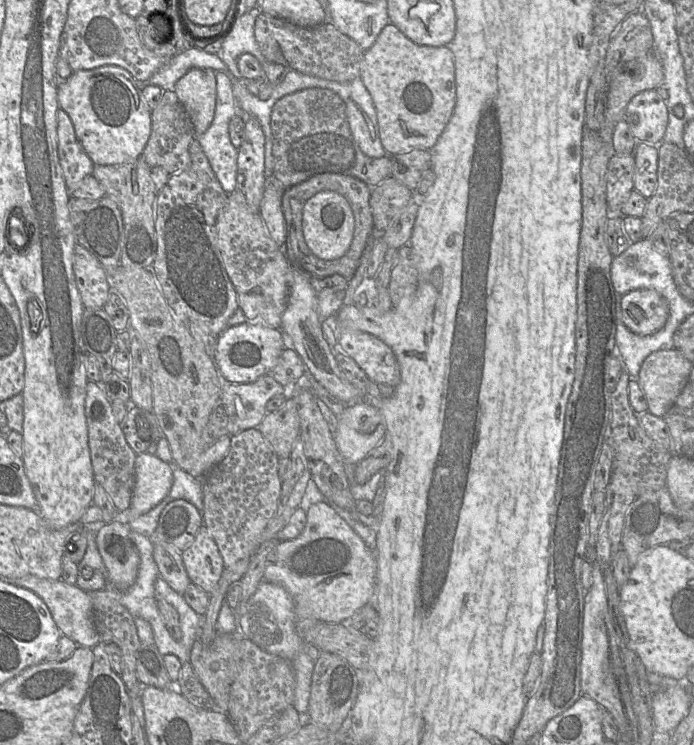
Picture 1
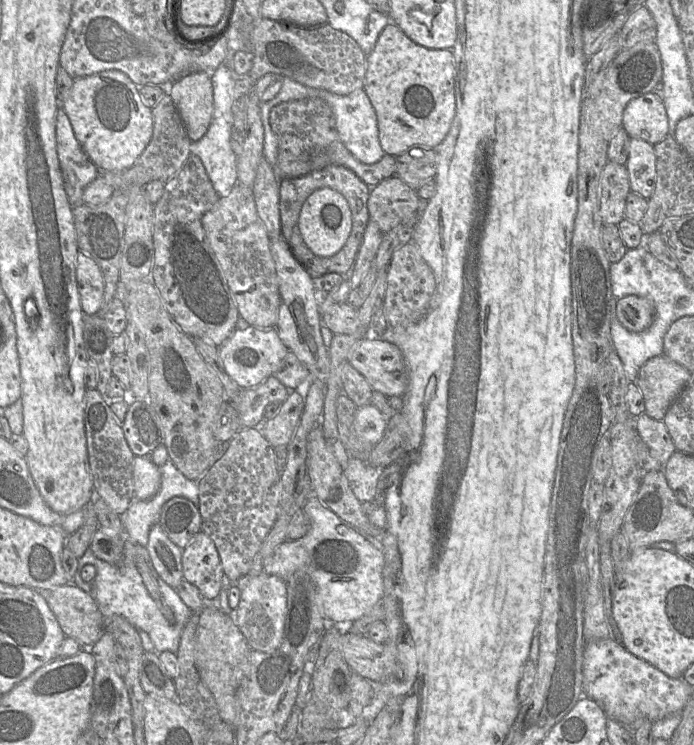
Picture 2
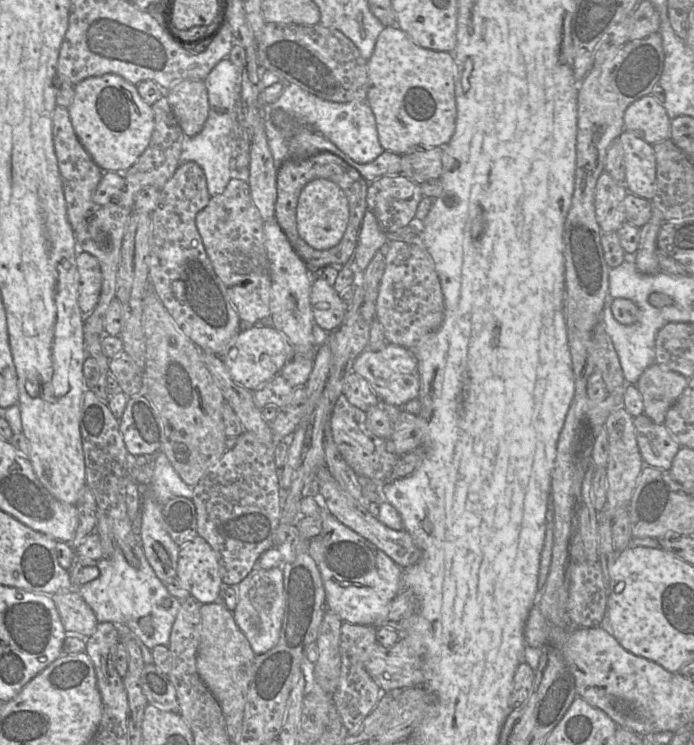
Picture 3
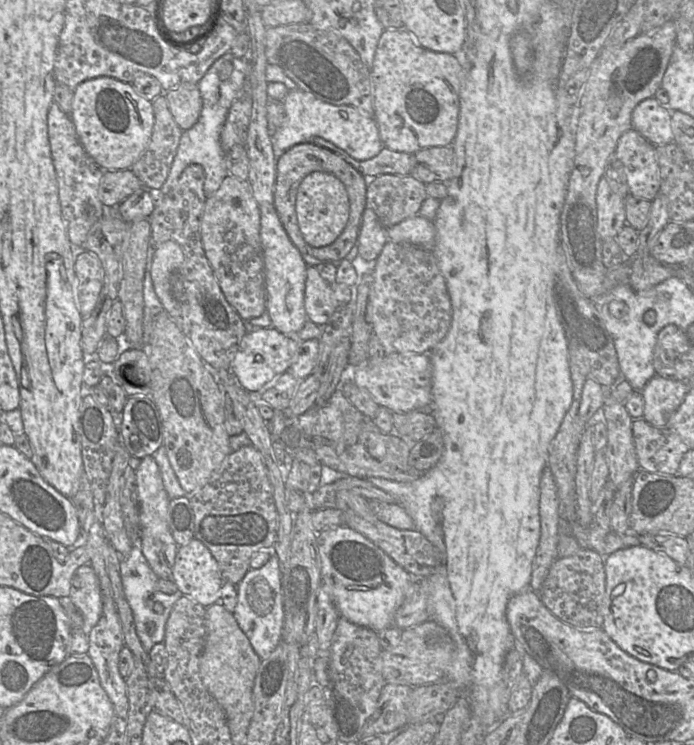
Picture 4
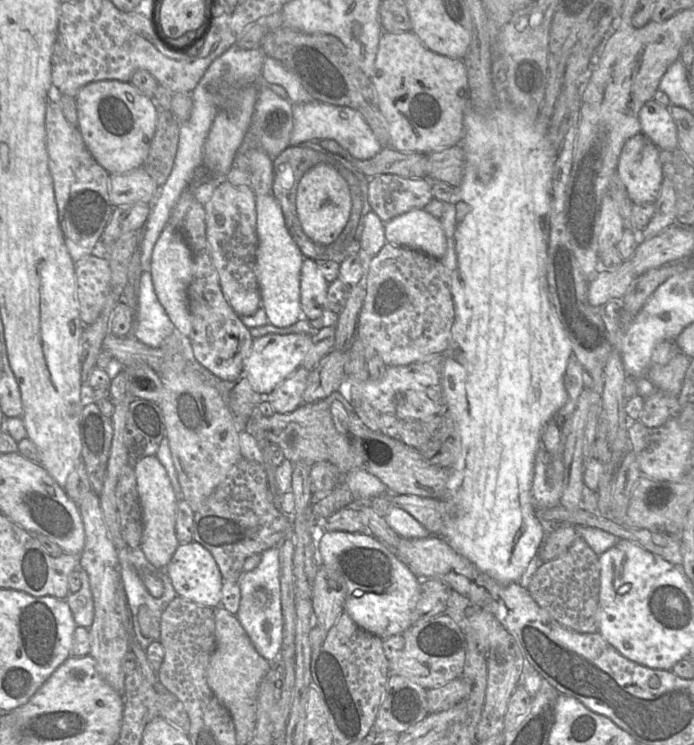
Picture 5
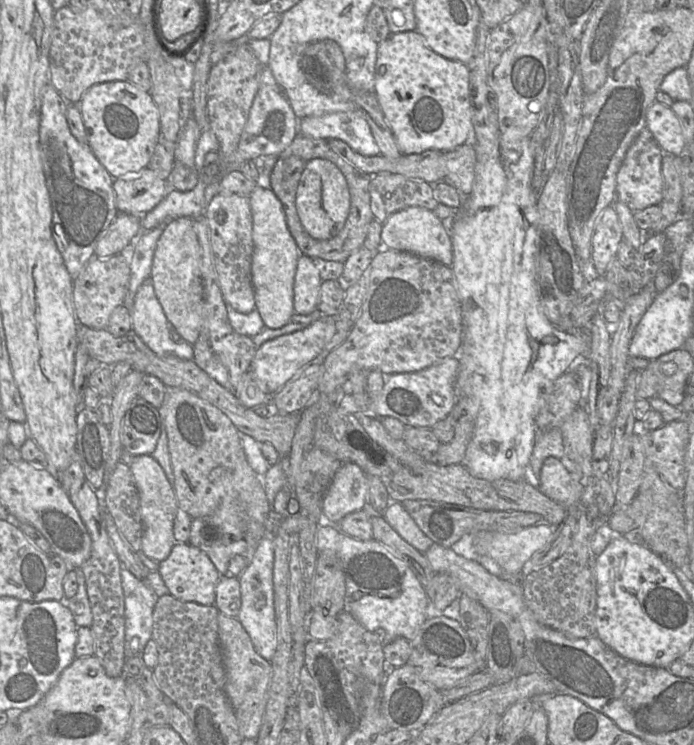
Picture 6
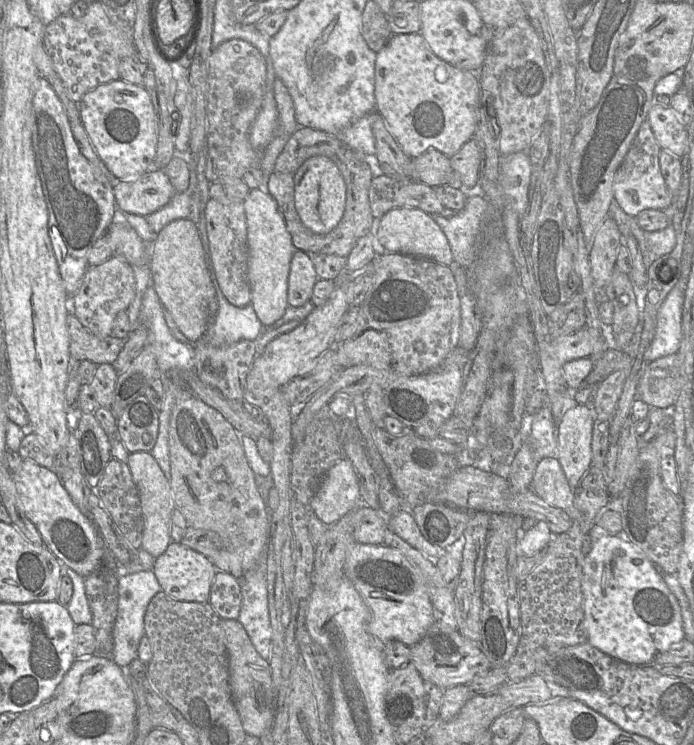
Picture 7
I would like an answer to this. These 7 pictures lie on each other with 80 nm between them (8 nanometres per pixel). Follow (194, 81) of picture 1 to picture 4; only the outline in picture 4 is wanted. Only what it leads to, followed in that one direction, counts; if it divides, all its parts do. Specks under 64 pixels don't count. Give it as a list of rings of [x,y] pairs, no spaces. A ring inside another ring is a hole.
[[[182,83],[165,94],[178,126],[183,131],[193,127],[200,117],[203,105],[198,85]]]

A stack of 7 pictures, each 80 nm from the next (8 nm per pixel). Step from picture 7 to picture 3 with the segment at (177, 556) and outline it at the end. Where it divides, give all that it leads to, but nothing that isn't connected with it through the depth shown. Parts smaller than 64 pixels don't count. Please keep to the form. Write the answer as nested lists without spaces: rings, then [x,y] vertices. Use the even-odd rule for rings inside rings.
[[[196,536],[191,541],[180,547],[176,570],[176,579],[180,582],[181,587],[187,590],[190,593],[190,596],[192,596],[201,604],[219,601],[219,597],[221,597],[221,591],[223,590],[224,586],[229,586],[224,585],[222,581],[221,569],[214,550],[207,543],[207,541],[200,536]]]

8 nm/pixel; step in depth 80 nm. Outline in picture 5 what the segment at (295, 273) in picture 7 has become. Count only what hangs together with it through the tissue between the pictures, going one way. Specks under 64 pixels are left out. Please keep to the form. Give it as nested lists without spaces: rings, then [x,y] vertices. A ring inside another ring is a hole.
[[[304,258],[300,271],[300,304],[307,320],[322,316],[326,309],[328,284],[316,261]]]

